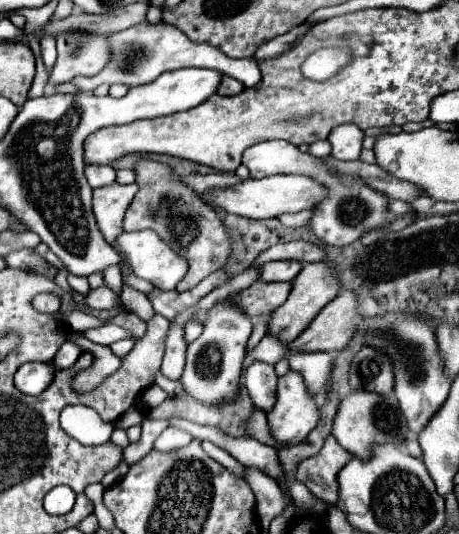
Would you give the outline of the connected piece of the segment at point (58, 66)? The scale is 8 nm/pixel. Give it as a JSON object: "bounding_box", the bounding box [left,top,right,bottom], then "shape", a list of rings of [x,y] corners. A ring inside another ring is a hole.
{"bounding_box":[49,31,113,83],"shape":[[[69,31],[55,41],[59,57],[49,75],[51,83],[71,81],[75,75],[97,75],[113,57],[109,37],[103,33]]]}

